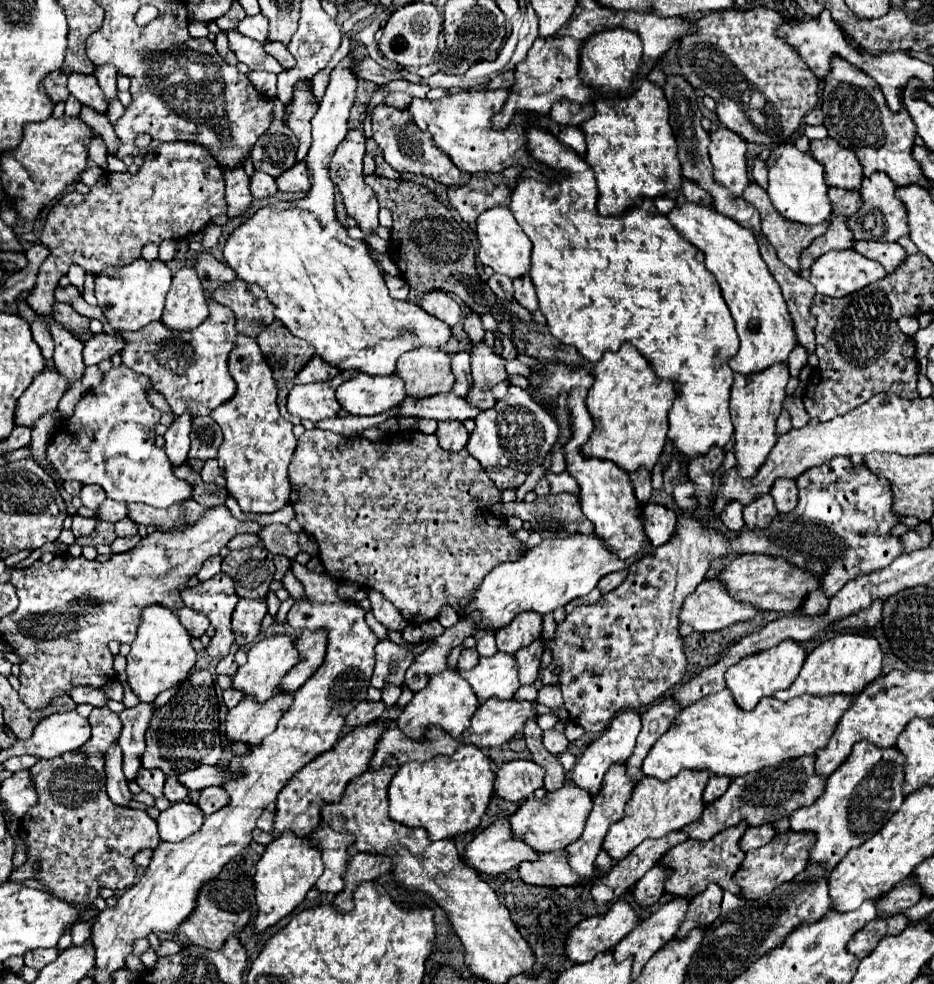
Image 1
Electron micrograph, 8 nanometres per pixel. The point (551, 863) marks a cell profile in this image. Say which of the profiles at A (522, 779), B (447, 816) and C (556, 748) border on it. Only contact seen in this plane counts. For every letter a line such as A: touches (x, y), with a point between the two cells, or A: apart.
A: apart
B: apart
C: apart

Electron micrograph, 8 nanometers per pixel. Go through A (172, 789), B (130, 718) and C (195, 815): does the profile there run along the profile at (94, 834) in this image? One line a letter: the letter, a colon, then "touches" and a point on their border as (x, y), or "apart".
A: apart
B: touches (120, 727)
C: touches (157, 831)

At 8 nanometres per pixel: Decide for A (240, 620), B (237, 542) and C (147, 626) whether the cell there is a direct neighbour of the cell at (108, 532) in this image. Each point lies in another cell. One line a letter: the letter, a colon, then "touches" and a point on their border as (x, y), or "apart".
A: apart
B: apart
C: apart

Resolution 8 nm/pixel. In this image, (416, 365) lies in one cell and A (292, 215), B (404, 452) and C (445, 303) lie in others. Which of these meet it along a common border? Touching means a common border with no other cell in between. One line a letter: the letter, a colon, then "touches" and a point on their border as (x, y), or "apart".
A: touches (414, 349)
B: apart
C: apart

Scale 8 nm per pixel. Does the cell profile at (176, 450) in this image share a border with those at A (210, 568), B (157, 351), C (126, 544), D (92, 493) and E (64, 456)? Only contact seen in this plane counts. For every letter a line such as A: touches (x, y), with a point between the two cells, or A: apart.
A: apart
B: touches (184, 413)
C: apart
D: apart
E: touches (167, 457)

